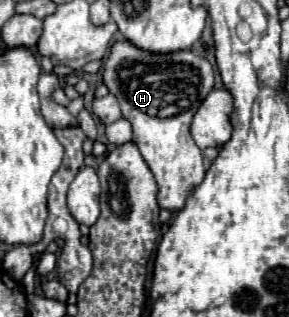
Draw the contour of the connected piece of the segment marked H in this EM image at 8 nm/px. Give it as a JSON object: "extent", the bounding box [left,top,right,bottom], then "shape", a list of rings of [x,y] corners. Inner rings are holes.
{"extent":[103,41,213,213],"shape":[[[119,41],[105,61],[103,81],[117,97],[123,117],[133,125],[133,143],[139,147],[159,187],[159,207],[171,213],[185,205],[187,193],[205,177],[205,167],[197,165],[197,145],[189,135],[189,125],[193,111],[197,111],[197,99],[205,99],[213,89],[213,79],[211,63],[197,49],[153,55]]]}

